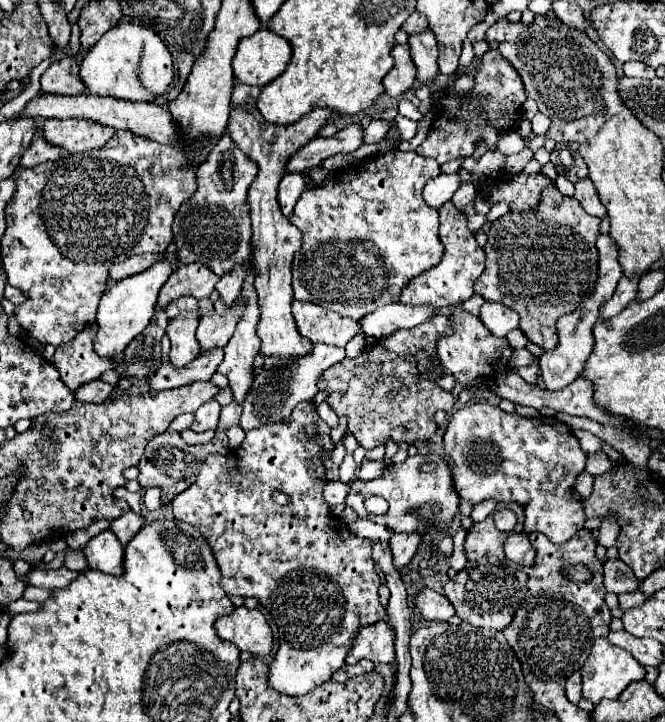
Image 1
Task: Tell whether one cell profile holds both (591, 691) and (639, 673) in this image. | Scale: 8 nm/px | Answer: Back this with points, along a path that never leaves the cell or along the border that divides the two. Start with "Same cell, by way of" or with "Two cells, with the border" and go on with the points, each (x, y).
Same cell, by way of (611, 676)

